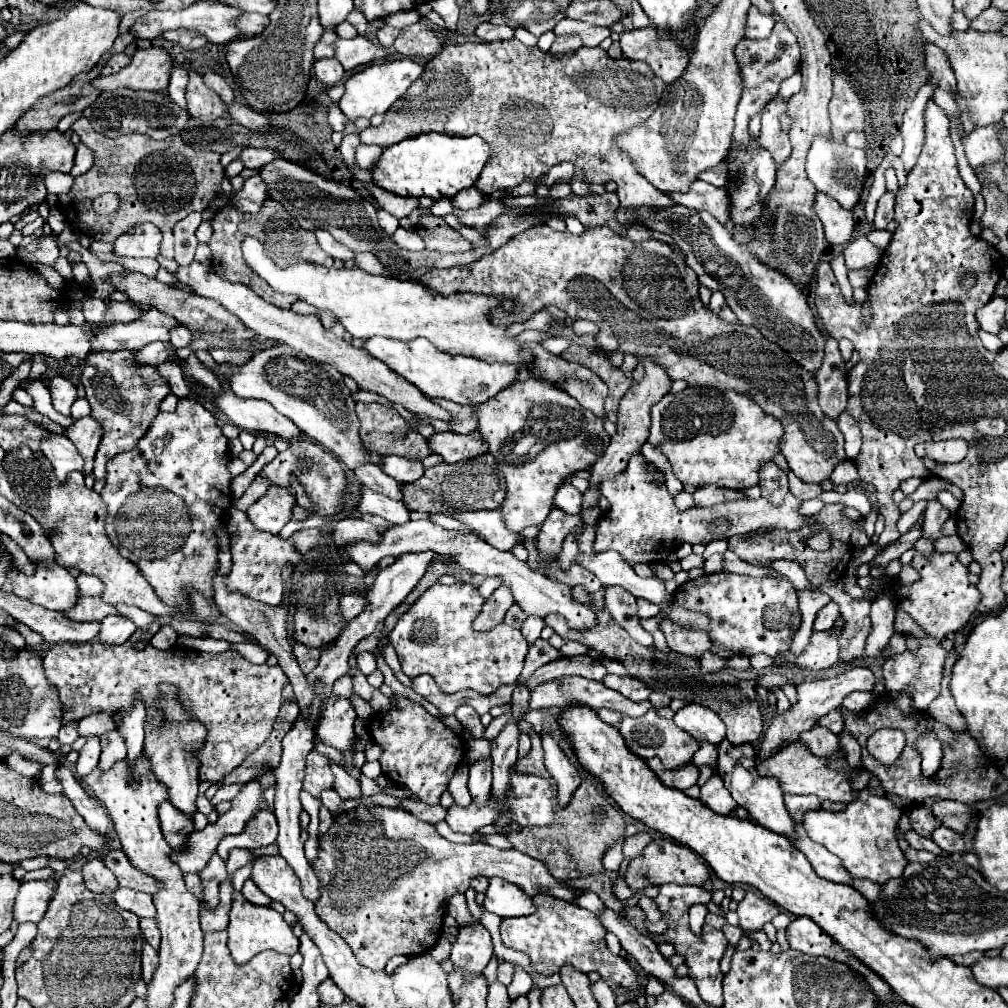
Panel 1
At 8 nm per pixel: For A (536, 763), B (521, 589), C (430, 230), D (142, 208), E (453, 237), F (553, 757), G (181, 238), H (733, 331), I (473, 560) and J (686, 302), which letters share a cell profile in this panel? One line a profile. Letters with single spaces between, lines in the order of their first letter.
A
B I
C E
D
F
G
H J

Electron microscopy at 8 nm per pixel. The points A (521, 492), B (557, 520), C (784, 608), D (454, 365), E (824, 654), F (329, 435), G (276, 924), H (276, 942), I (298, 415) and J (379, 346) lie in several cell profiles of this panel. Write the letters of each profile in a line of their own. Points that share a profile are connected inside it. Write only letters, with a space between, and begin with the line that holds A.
A
B
C
D J
E
F I
G H

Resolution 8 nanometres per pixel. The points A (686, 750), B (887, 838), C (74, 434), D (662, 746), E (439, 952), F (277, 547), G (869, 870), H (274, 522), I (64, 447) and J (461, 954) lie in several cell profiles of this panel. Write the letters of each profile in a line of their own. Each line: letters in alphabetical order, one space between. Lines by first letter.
A D
B G
C
E
F
H
I
J

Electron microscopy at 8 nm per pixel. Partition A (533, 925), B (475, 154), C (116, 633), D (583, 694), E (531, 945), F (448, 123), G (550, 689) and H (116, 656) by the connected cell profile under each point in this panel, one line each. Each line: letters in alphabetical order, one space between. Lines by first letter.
A E
B
C
D G
F
H

